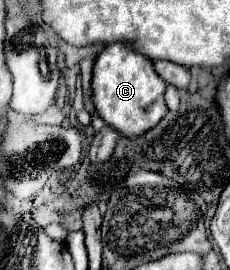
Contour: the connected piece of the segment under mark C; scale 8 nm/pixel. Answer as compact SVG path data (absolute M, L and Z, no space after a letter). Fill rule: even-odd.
M112 42L104 46L96 58L92 74L94 106L102 120L124 136L140 136L162 120L162 116L168 112L164 104L164 88L166 82L156 76L152 60L140 56L140 52L136 52L136 48L132 48L128 42Z

